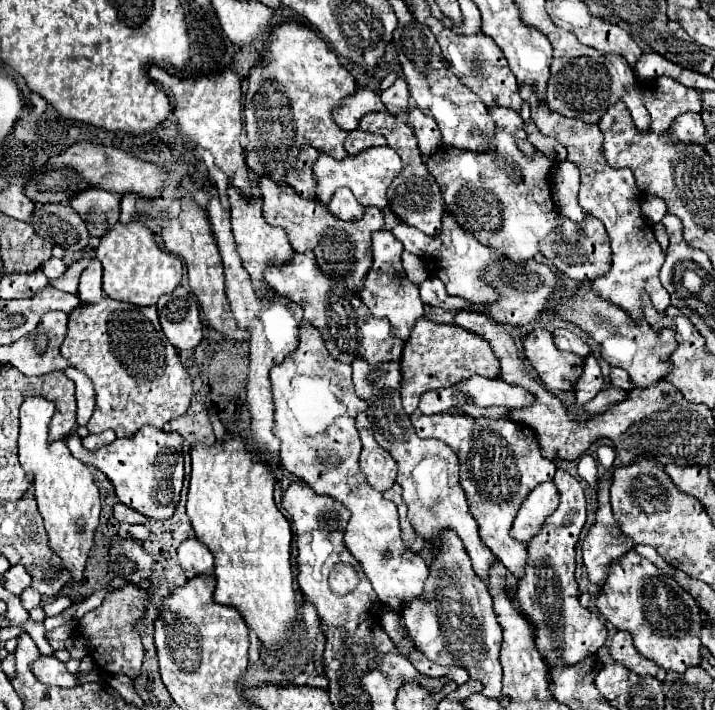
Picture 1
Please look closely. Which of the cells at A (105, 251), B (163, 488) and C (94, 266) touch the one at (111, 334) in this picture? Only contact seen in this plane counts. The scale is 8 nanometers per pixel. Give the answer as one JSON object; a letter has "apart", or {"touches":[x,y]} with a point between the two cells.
{"A":{"touches":[128,302]},"B":{"touches":[139,429]},"C":{"touches":[92,303]}}

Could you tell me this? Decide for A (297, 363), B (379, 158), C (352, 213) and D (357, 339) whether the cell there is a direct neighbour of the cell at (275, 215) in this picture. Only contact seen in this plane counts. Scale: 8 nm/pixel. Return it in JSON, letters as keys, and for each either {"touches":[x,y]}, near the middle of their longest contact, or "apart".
{"A":"apart","B":{"touches":[375,206]},"C":{"touches":[345,219]},"D":{"touches":[324,272]}}

